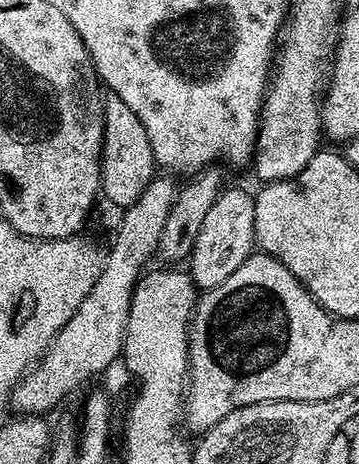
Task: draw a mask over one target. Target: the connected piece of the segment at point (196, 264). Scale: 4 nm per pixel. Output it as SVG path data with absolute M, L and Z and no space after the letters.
M227 187L216 198L216 206L208 210L204 226L200 226L200 234L196 234L188 261L189 274L199 289L215 288L231 274L236 274L255 248L254 196L242 188Z

